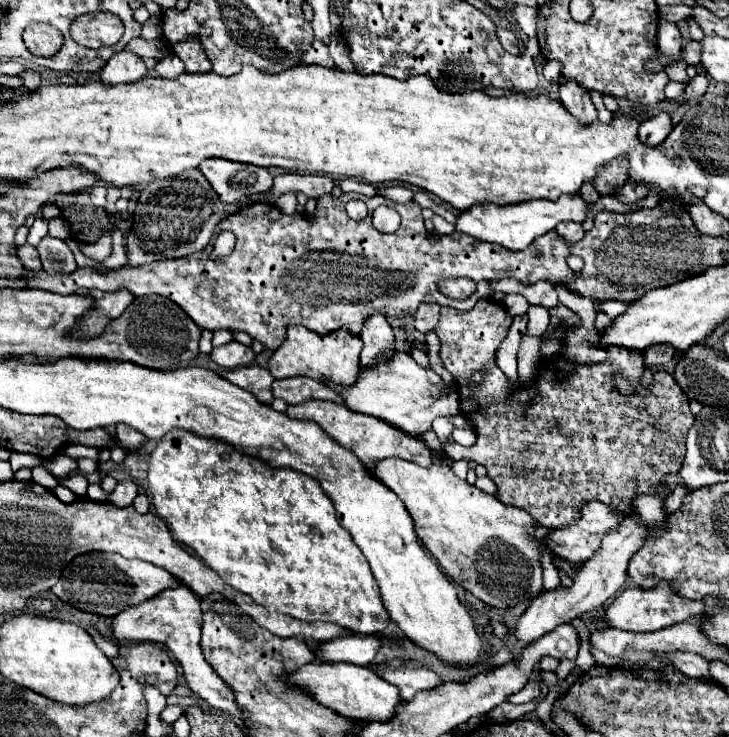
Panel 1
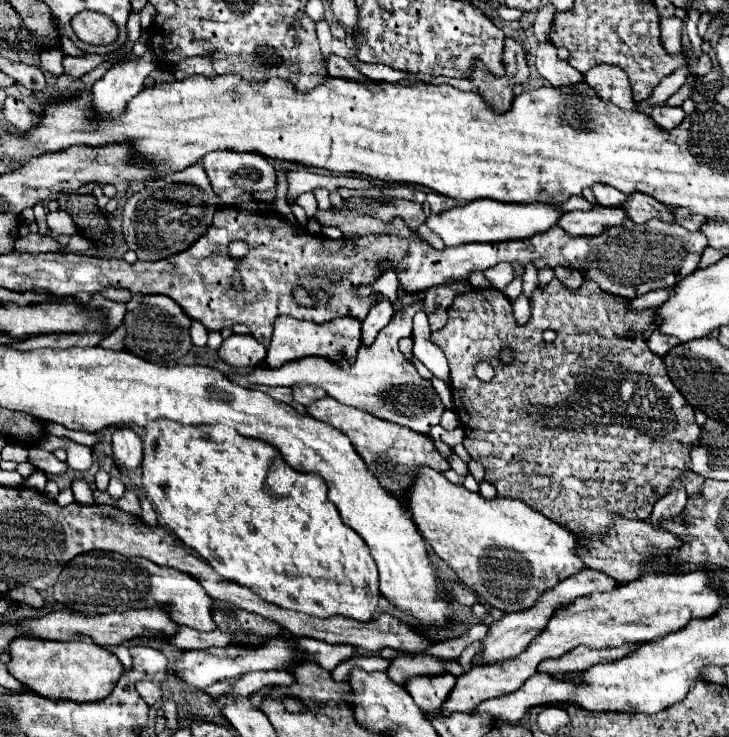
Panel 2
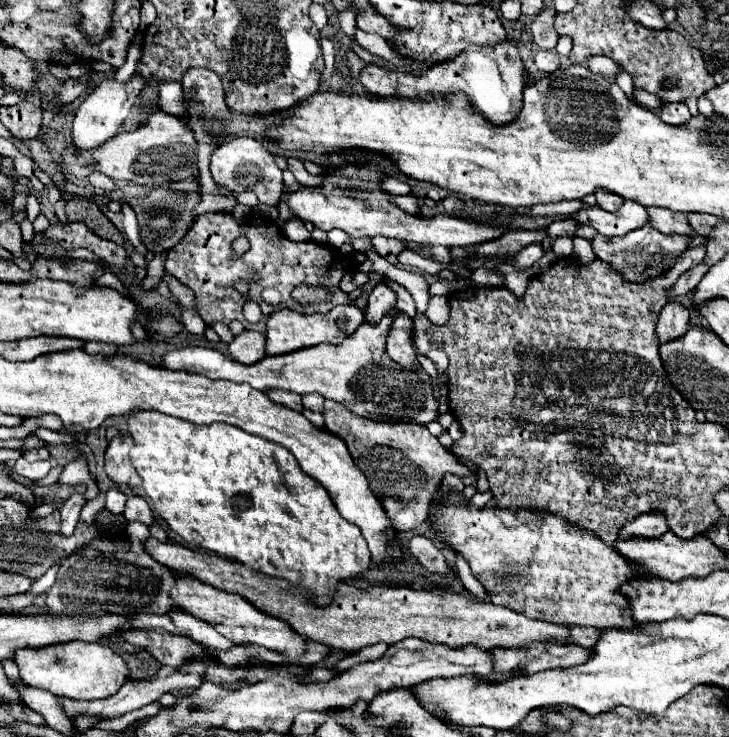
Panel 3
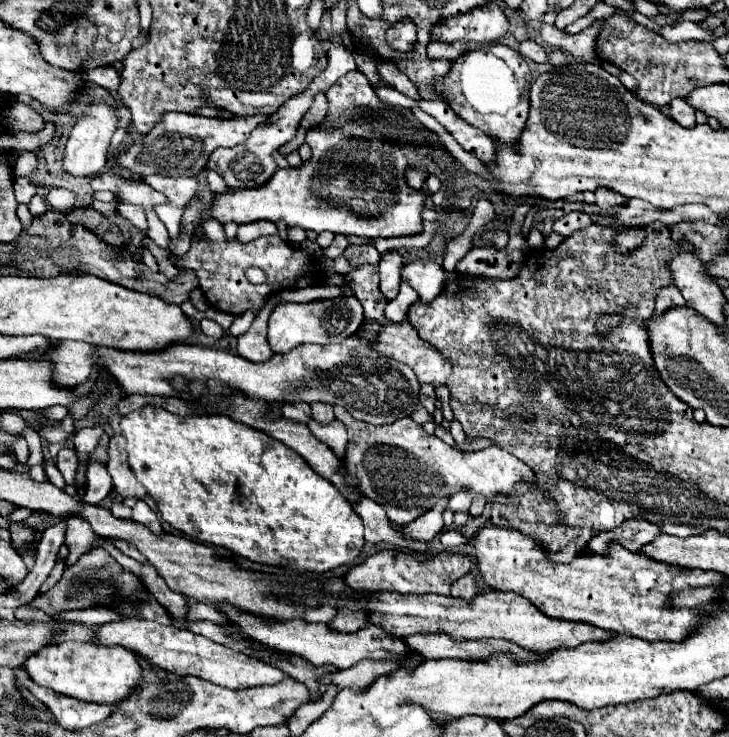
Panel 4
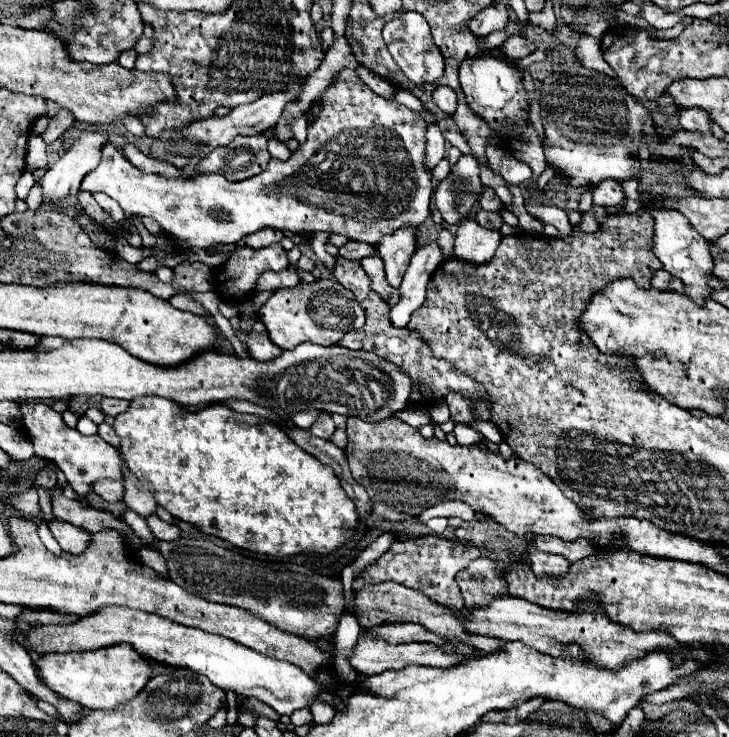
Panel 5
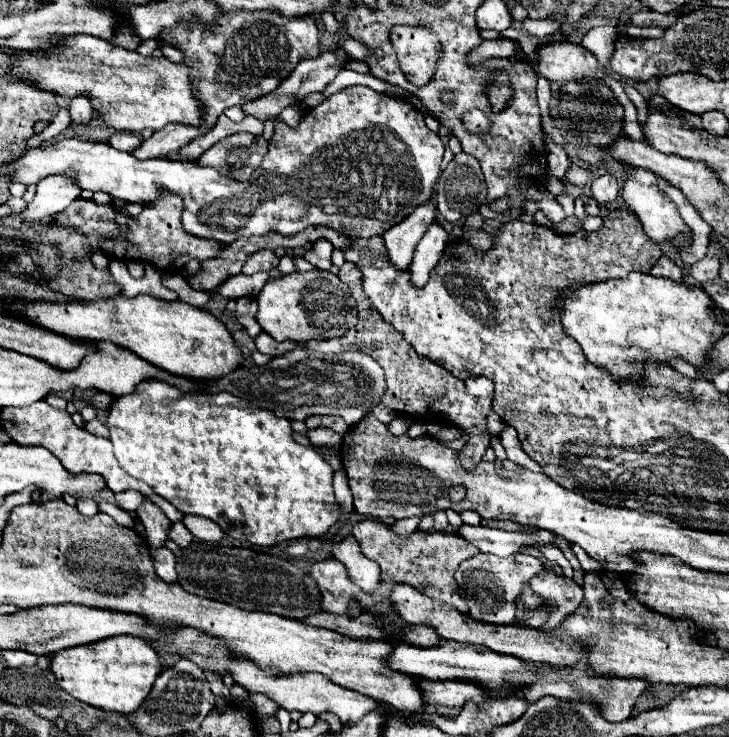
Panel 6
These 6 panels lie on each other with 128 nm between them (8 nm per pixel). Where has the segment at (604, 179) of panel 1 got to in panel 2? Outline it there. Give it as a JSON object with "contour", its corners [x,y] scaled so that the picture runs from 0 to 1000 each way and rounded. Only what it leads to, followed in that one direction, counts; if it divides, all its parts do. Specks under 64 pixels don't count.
{"contour":[[[815,250],[812,252],[812,261],[820,271],[823,280],[831,280],[831,282],[842,282],[842,280],[853,280],[859,274],[859,266],[853,261],[845,261],[845,255],[840,252],[826,252],[826,250]]]}

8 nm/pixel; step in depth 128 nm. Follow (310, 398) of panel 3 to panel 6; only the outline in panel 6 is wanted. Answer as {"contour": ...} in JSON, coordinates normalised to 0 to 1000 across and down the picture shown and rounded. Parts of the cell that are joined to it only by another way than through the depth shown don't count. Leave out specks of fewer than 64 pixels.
{"contour":[[[453,581],[425,583],[422,594],[431,605],[450,605],[450,608],[461,608],[461,611],[466,611],[466,602],[469,602],[469,592],[461,589],[458,583],[453,583]]]}

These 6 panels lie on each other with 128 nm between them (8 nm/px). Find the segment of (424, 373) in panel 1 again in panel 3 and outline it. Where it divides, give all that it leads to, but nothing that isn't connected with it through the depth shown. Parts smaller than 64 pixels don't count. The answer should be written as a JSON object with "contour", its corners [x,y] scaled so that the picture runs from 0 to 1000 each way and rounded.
{"contour":[[[538,423],[524,429],[521,440],[497,437],[486,453],[480,453],[469,467],[439,467],[425,472],[412,472],[406,478],[365,483],[351,494],[329,494],[302,475],[258,469],[247,475],[233,475],[222,486],[222,499],[252,502],[277,507],[285,513],[305,513],[318,518],[337,518],[357,532],[373,526],[425,535],[433,532],[447,543],[466,545],[480,559],[513,573],[571,573],[587,575],[601,567],[601,545],[595,543],[593,526],[576,516],[568,502],[557,502],[535,488],[529,480],[529,456],[538,442]]]}

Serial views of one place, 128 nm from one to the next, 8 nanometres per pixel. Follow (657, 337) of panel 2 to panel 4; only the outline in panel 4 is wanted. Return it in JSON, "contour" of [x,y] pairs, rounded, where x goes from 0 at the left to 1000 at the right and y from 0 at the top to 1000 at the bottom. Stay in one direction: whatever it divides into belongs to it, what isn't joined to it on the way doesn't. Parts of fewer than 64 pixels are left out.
{"contour":[[[916,385],[911,391],[905,391],[903,402],[900,402],[900,421],[903,423],[911,423],[914,418],[922,418],[922,415],[938,415],[938,404],[933,399],[933,393],[925,388],[925,385]]]}

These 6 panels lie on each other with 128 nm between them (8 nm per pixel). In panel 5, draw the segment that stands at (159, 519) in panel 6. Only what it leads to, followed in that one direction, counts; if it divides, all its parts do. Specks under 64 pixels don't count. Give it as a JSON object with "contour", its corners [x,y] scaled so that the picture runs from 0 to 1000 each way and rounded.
{"contour":[[[170,632],[170,646],[173,646],[173,654],[170,654],[170,662],[173,662],[173,670],[170,670],[170,684],[184,692],[187,697],[192,697],[195,703],[203,703],[206,697],[214,695],[214,678],[211,673],[187,651],[187,646],[181,646],[173,632]]]}

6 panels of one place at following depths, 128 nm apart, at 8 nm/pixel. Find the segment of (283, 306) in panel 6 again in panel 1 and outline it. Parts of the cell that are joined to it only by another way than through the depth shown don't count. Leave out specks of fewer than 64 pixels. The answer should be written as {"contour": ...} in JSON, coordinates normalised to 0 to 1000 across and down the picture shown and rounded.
{"contour":[[[395,442],[390,464],[384,467],[381,475],[376,475],[373,486],[368,488],[368,505],[376,513],[398,513],[398,510],[422,510],[436,516],[450,513],[461,521],[477,524],[488,518],[494,502],[494,486],[491,486],[494,472],[497,472],[494,456],[477,450],[475,445],[442,456],[417,442]]]}

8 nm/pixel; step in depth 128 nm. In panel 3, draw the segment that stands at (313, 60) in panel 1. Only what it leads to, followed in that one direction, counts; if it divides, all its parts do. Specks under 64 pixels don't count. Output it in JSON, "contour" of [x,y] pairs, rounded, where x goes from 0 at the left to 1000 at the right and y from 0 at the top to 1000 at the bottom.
{"contour":[[[686,57],[680,62],[645,62],[634,73],[628,73],[620,81],[601,84],[593,92],[579,95],[576,100],[554,98],[554,95],[527,95],[521,90],[505,87],[494,98],[497,117],[524,133],[538,130],[557,130],[557,133],[573,133],[573,136],[595,136],[598,128],[615,130],[626,125],[636,125],[647,141],[647,149],[661,155],[669,166],[680,171],[700,168],[716,149],[716,125],[722,119],[724,100],[716,87],[713,71],[708,60],[702,57]]]}

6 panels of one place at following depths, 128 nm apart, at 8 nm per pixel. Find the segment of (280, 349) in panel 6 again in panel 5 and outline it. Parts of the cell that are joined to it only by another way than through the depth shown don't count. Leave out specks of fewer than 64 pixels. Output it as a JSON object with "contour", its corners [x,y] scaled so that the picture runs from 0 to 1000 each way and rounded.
{"contour":[[[357,434],[343,448],[343,453],[337,459],[337,472],[340,472],[343,483],[351,488],[373,488],[387,480],[387,475],[379,467],[373,467],[373,461]]]}

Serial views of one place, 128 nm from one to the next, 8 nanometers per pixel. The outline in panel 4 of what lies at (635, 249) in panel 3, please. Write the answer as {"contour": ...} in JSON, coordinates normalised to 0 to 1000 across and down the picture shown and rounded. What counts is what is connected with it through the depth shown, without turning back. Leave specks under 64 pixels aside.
{"contour":[[[864,309],[861,315],[856,315],[845,323],[845,339],[864,342],[867,336],[875,336],[881,331],[881,326],[883,326],[883,318],[875,309]]]}

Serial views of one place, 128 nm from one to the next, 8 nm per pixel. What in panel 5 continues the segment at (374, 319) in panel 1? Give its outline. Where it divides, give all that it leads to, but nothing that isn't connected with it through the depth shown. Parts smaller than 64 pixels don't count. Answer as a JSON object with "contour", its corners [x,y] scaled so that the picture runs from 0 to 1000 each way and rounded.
{"contour":[[[557,307],[527,320],[519,331],[519,342],[529,364],[529,377],[543,391],[549,388],[560,355],[571,339],[571,328],[573,328],[573,307]]]}

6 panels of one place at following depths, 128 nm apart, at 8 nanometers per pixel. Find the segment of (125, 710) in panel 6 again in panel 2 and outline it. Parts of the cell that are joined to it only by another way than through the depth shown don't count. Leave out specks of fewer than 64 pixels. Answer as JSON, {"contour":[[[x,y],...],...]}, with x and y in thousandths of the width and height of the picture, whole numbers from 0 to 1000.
{"contour":[[[27,863],[14,874],[14,915],[36,928],[44,939],[66,944],[71,950],[104,950],[126,953],[143,950],[165,923],[170,906],[167,898],[143,877],[132,877],[123,868],[96,868],[96,871],[69,871],[47,868],[41,863]]]}

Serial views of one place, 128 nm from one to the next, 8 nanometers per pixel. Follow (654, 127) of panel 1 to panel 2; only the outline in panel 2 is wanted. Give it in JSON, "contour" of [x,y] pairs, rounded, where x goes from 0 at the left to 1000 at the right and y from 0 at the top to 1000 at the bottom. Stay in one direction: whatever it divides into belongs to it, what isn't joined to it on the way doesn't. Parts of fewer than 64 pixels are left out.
{"contour":[[[900,144],[892,157],[905,174],[922,176],[938,163],[938,149],[933,144]]]}

